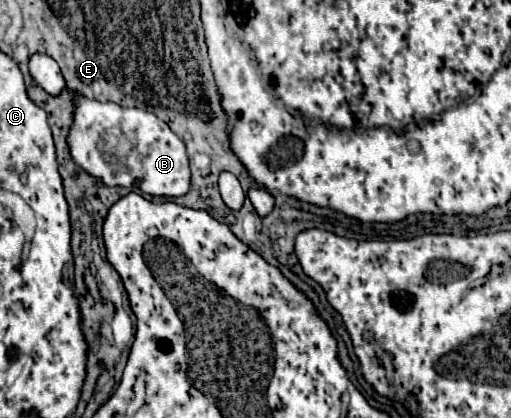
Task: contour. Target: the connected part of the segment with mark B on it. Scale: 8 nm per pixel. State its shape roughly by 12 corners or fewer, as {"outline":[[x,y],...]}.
{"outline":[[74,95],[68,149],[104,185],[180,197],[184,143],[154,113]]}

